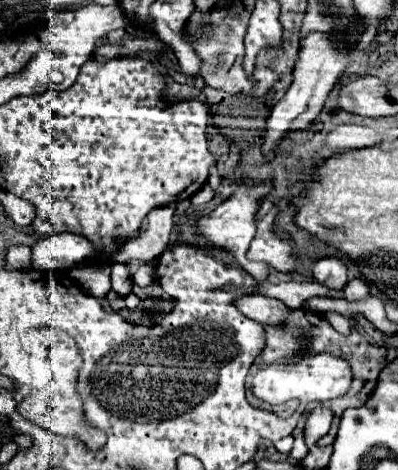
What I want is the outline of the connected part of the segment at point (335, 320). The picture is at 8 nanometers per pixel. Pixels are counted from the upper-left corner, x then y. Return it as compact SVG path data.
M328 311L328 313L324 313L324 315L326 315L326 319L330 321L330 325L332 325L336 331L340 331L340 333L344 333L344 335L350 331L350 323L348 323L348 319L342 317L340 313Z

